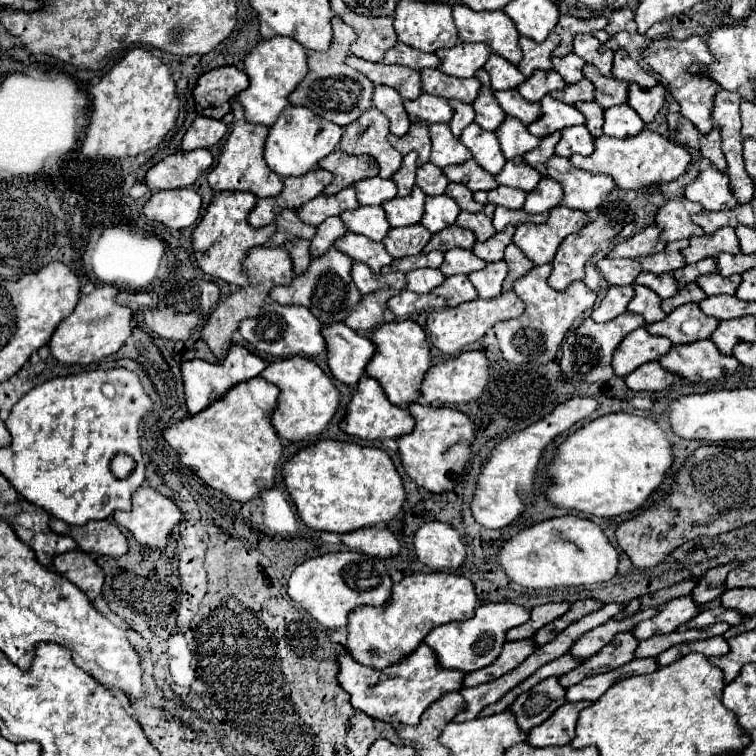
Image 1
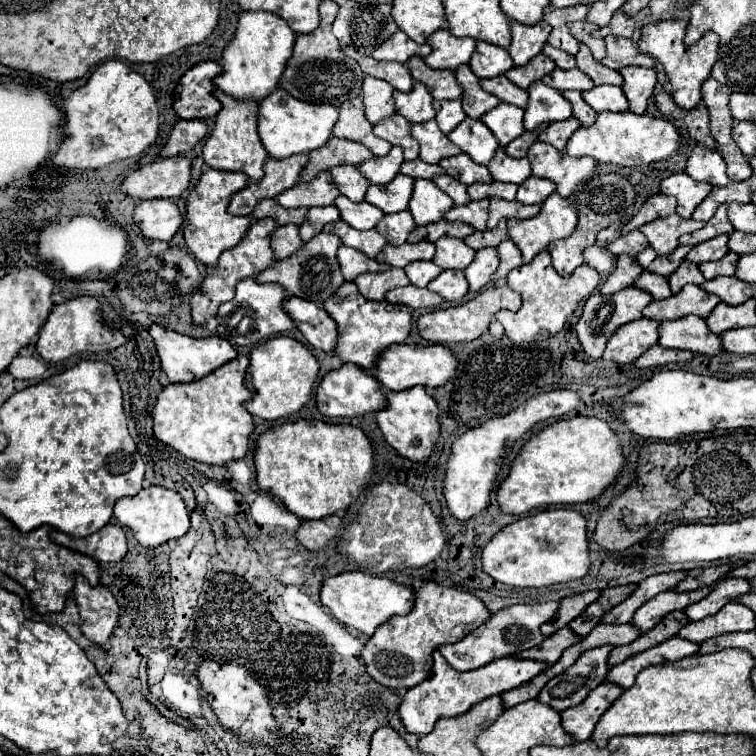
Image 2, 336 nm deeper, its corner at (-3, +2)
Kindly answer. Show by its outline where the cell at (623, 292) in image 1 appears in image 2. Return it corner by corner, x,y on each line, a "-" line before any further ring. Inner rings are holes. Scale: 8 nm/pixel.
619,255
615,271
601,285
601,293
613,295
613,293
629,287
641,273
643,273
643,267
637,263
635,257
631,257
631,255

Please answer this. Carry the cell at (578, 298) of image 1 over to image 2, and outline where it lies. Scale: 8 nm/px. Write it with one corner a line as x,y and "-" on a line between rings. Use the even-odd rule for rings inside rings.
547,251
535,255
535,259
519,269
513,269
507,277
507,285
521,293
523,303
519,311
499,311
497,321
503,325
505,335
515,343
533,343
549,339
551,335
559,333
567,321
567,317
575,311
577,303
593,295
599,287
599,273
589,265
579,265
577,271
569,277
561,277
553,265

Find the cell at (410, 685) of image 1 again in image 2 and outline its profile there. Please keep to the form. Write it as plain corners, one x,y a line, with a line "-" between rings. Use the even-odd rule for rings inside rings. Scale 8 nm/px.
436,650
433,653
433,666
429,679
425,679
417,687
409,689
403,697
403,703
399,707
401,721
409,733
427,735
435,727
437,719
459,717
459,715
467,713
475,703
479,703
491,695
501,695
505,691
511,691
523,683
531,681
533,677
537,677
545,669
547,669
547,665
539,663
539,661
507,657
507,659
499,659
495,663
489,663
487,667
479,667
475,671
461,673
461,671
455,671
447,663
447,659
443,659
439,650

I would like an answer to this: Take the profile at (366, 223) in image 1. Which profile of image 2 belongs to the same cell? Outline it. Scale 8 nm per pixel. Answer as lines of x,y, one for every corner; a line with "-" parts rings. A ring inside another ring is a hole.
341,195
335,201
335,207
339,209
341,219
347,221
353,229
373,229
377,225
377,221
383,217
383,211
379,211
375,205
371,205
367,201
353,203
345,195

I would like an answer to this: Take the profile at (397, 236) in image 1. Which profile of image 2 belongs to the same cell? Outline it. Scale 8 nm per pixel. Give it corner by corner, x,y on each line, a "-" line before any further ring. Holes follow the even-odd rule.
399,211
395,215
385,215
375,229
387,239
391,245
403,245
407,241
407,235
415,229
413,215
409,211

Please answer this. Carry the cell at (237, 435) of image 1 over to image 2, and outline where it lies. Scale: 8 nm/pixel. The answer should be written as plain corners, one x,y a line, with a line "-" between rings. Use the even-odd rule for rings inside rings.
239,355
195,383
167,383
159,391
153,407
155,437
187,459
207,465
225,465
243,459
253,433
253,417
245,409
245,401
251,399
251,393
243,383
247,365
249,359

